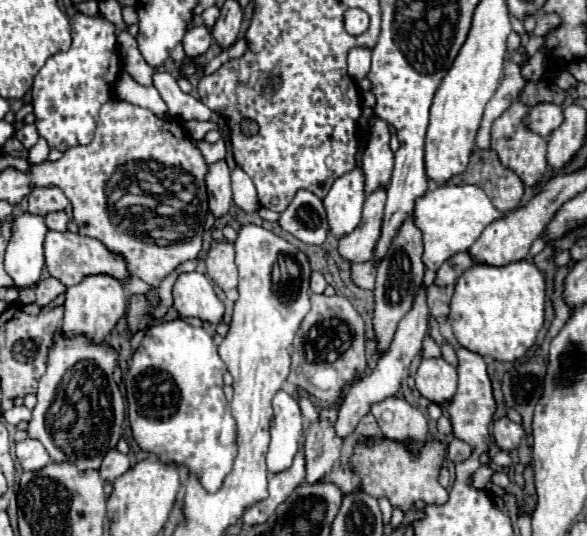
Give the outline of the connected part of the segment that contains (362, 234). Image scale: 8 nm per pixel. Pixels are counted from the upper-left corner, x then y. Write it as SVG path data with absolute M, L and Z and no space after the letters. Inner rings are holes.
M379 186L365 200L361 224L339 240L339 254L349 262L371 262L373 250L379 240L381 220L385 206L385 186Z

